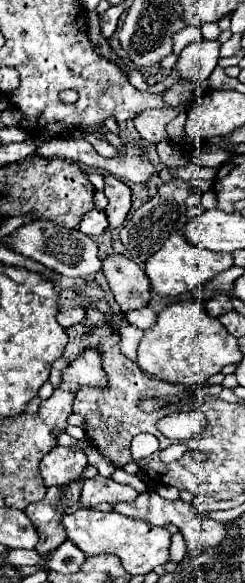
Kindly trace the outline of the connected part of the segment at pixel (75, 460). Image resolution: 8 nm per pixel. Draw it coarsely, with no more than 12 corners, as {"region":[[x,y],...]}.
{"region":[[56,446],[42,458],[44,486],[82,482],[86,454]]}

